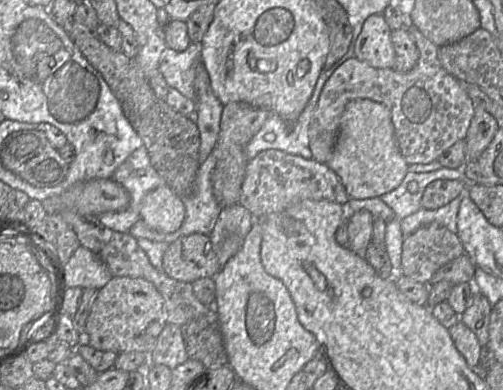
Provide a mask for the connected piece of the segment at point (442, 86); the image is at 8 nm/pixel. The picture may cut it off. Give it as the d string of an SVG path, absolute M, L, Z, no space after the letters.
M410 21L405 27L419 50L417 63L410 71L400 73L393 68L375 68L353 57L344 61L330 75L323 86L309 125L309 145L313 160L324 164L330 160L339 134L341 116L346 105L354 99L370 99L384 104L390 110L398 146L408 165L432 163L453 144L465 139L474 115L474 103L461 84L464 81L460 81L442 67L437 56L437 45L427 39Z

